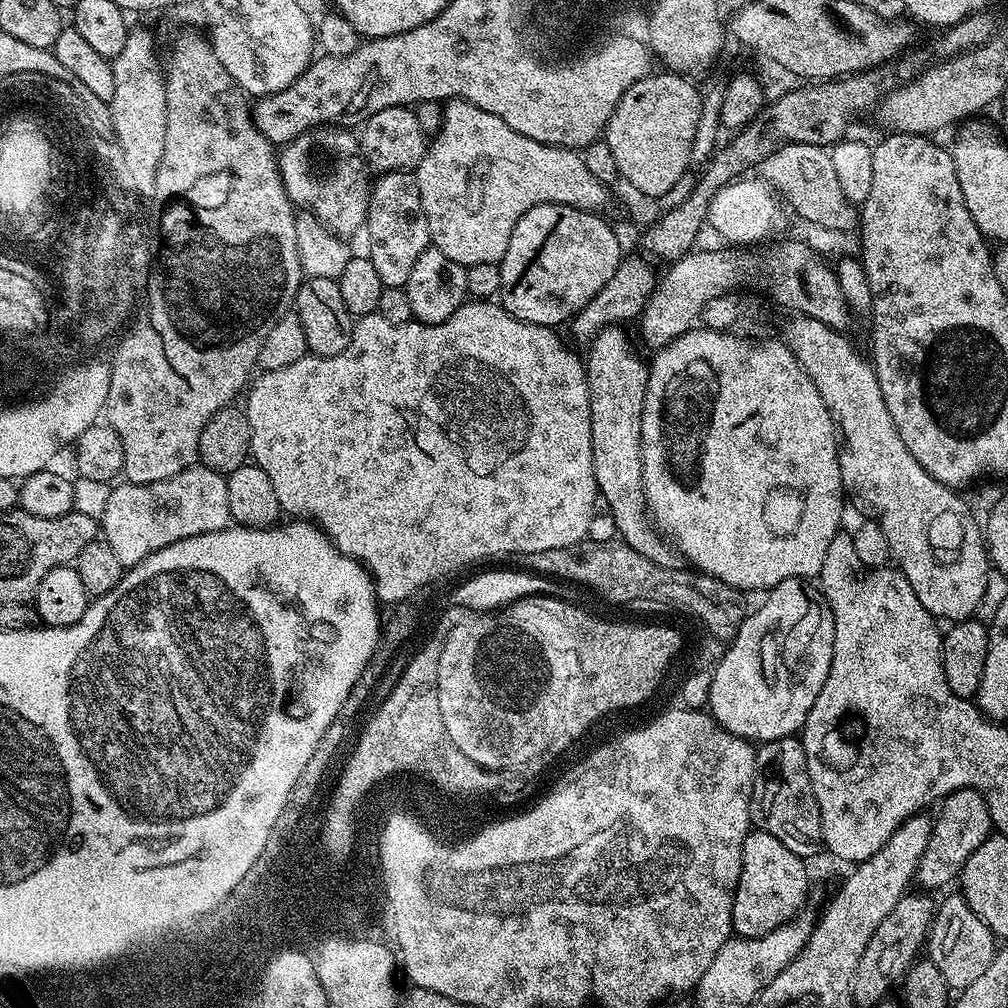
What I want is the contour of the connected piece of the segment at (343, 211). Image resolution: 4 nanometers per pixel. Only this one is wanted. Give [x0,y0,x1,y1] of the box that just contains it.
[279,126,370,238]

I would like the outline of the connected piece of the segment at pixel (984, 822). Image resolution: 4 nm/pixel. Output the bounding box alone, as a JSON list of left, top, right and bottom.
[914,788,994,890]

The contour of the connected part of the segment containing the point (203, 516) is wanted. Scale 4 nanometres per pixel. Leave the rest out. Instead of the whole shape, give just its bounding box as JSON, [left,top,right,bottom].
[102,466,231,570]

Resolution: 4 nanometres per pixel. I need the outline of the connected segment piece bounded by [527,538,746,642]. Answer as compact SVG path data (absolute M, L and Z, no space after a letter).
M585 538L577 544L562 546L558 550L531 553L527 560L527 567L533 573L555 578L560 582L571 582L576 586L588 581L600 588L600 591L608 593L608 596L623 600L625 605L632 604L634 600L650 600L669 609L674 604L684 604L684 608L688 608L687 617L696 619L709 637L715 637L721 642L731 641L746 615L746 612L736 612L736 605L742 600L737 589L729 584L723 584L721 580L706 576L699 570L683 572L683 567L680 566L658 566L650 562L650 558L642 558L642 554L630 550L630 546L619 539L594 542Z

